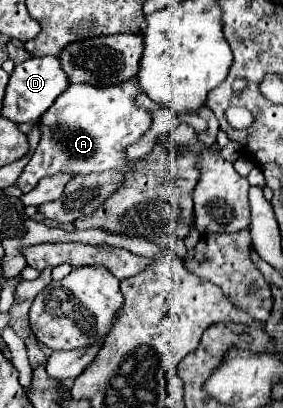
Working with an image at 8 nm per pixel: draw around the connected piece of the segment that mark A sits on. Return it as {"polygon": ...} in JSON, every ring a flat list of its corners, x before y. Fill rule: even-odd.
{"polygon":[[137,77,109,87,93,87,89,83,69,85,41,117,41,141,17,179,17,187,29,193,39,179,57,173,87,175,111,169,121,171,127,163,125,149,137,143,153,123,151,113,137,107,139,93]]}

